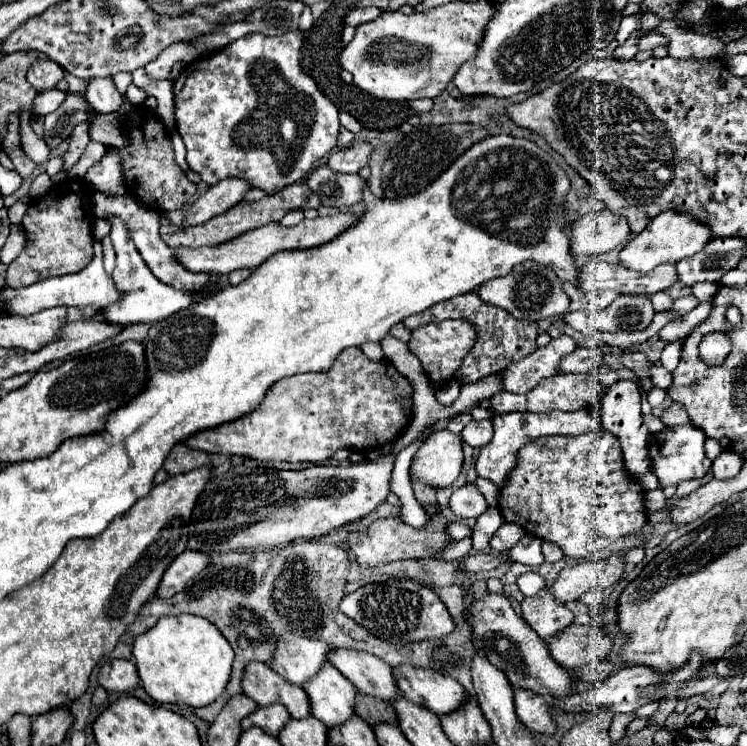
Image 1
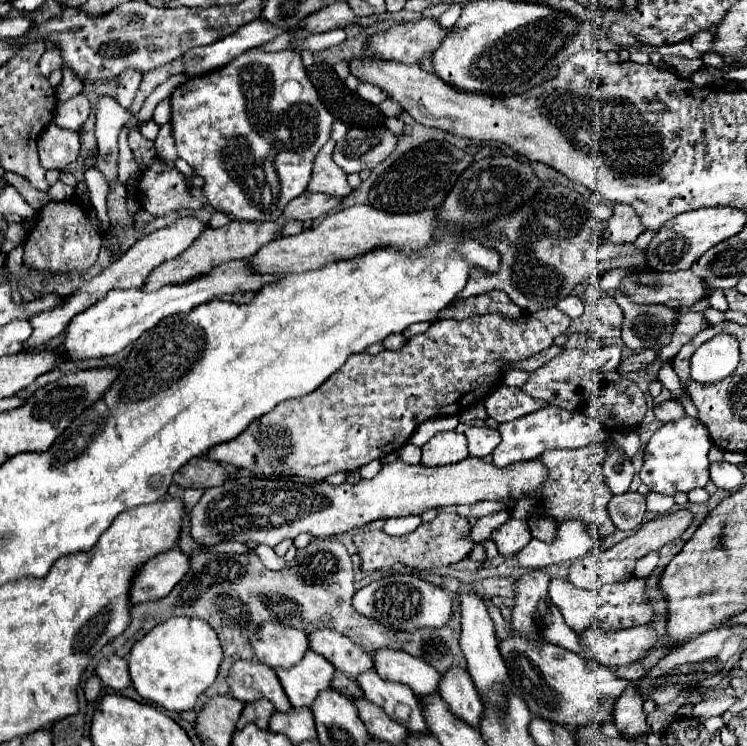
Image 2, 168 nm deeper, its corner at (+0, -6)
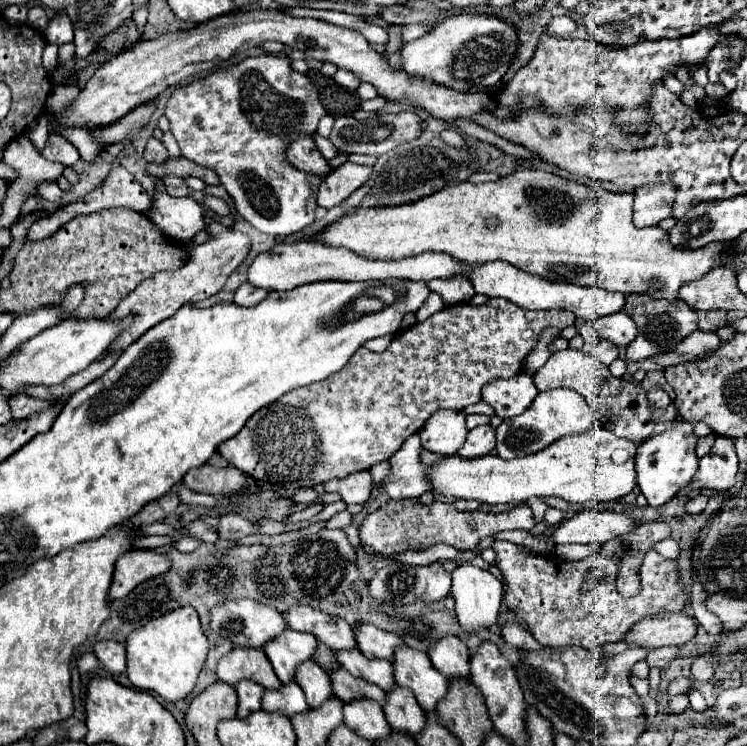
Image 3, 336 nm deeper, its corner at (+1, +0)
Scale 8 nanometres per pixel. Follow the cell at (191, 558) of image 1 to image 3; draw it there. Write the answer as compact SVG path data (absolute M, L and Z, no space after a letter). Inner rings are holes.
M132 549L118 557L114 565L114 577L110 585L110 599L126 597L138 583L166 573L170 569L170 561L164 553Z

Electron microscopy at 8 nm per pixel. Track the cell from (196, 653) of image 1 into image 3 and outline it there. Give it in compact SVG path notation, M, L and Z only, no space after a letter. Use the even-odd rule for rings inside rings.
M178 607L154 621L134 629L126 639L128 651L128 679L136 689L152 691L164 701L178 701L188 697L194 689L198 673L208 655L208 641L200 629L198 613L192 607Z

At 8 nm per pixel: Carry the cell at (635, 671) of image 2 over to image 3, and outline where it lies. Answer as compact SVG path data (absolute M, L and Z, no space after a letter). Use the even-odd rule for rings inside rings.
M662 647L662 649L652 649L646 657L646 663L650 667L668 667L672 659L680 657L680 647Z

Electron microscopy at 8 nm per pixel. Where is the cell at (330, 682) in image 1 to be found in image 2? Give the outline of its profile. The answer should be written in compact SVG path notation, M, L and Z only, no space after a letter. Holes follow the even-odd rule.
M307 651L299 665L275 671L295 709L309 709L321 691L331 689L335 675L335 667L315 651Z

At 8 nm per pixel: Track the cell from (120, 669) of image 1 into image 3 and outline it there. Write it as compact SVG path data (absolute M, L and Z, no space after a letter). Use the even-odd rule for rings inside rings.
M98 641L98 643L94 643L94 653L112 675L120 675L126 671L126 649L122 643Z

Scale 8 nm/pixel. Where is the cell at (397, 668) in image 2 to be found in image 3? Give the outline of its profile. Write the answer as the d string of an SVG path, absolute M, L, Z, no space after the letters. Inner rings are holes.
M358 625L356 633L356 643L358 649L368 657L368 659L394 659L394 649L402 645L404 641L394 635L386 633L384 629L378 629L376 625Z

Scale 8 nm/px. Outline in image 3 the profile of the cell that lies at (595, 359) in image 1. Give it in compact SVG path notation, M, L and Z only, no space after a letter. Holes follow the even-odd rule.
M602 339L596 347L594 347L594 355L604 363L604 365L610 365L616 357L618 357L618 347L606 339Z

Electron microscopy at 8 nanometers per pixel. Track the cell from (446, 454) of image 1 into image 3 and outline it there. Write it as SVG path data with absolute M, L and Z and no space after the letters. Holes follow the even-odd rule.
M442 409L436 411L420 429L422 447L440 455L454 455L466 441L466 413Z

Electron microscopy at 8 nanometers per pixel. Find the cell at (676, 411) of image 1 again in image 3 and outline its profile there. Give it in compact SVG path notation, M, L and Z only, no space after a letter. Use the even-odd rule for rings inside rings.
M650 389L648 391L648 403L652 407L666 407L666 405L670 405L670 397L662 389Z

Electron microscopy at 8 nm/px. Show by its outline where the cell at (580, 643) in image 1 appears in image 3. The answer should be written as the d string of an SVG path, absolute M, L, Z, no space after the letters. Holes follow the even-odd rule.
M682 611L678 613L660 613L646 617L632 627L626 635L630 647L664 647L664 645L684 645L688 643L698 629L698 621Z

